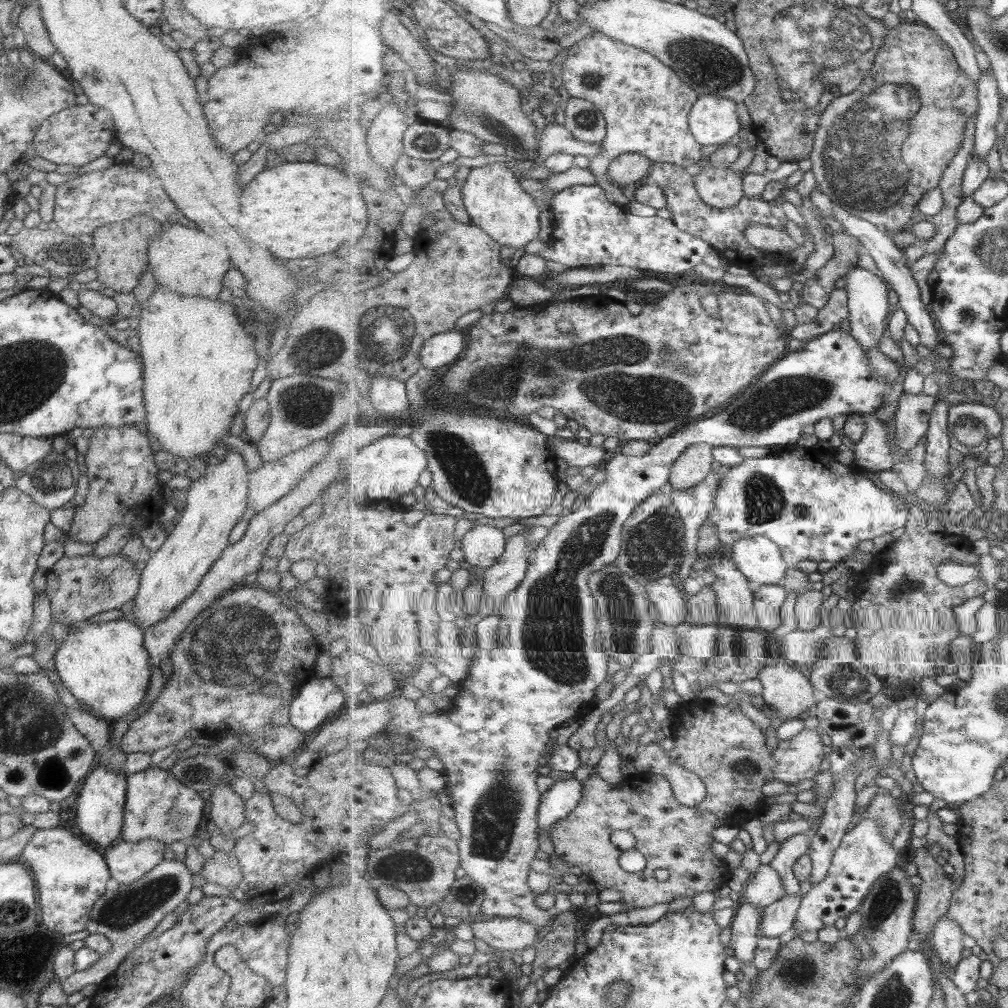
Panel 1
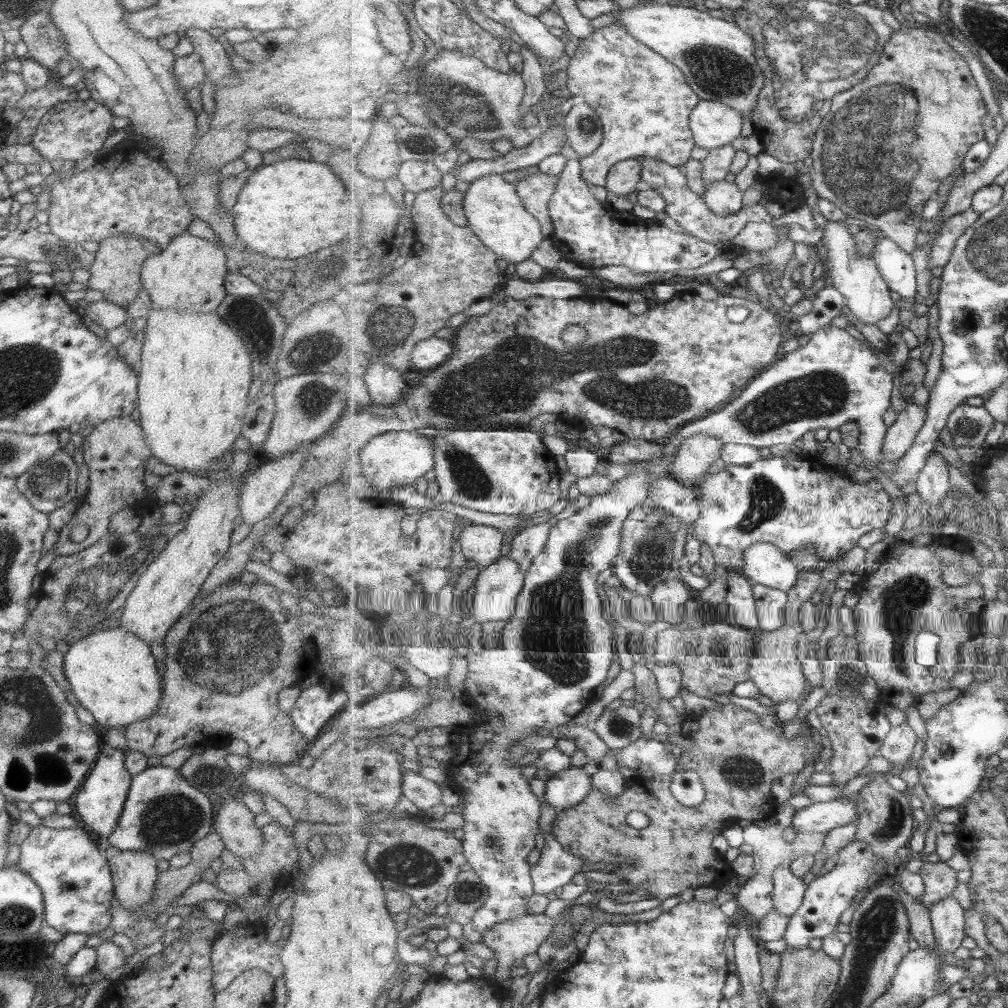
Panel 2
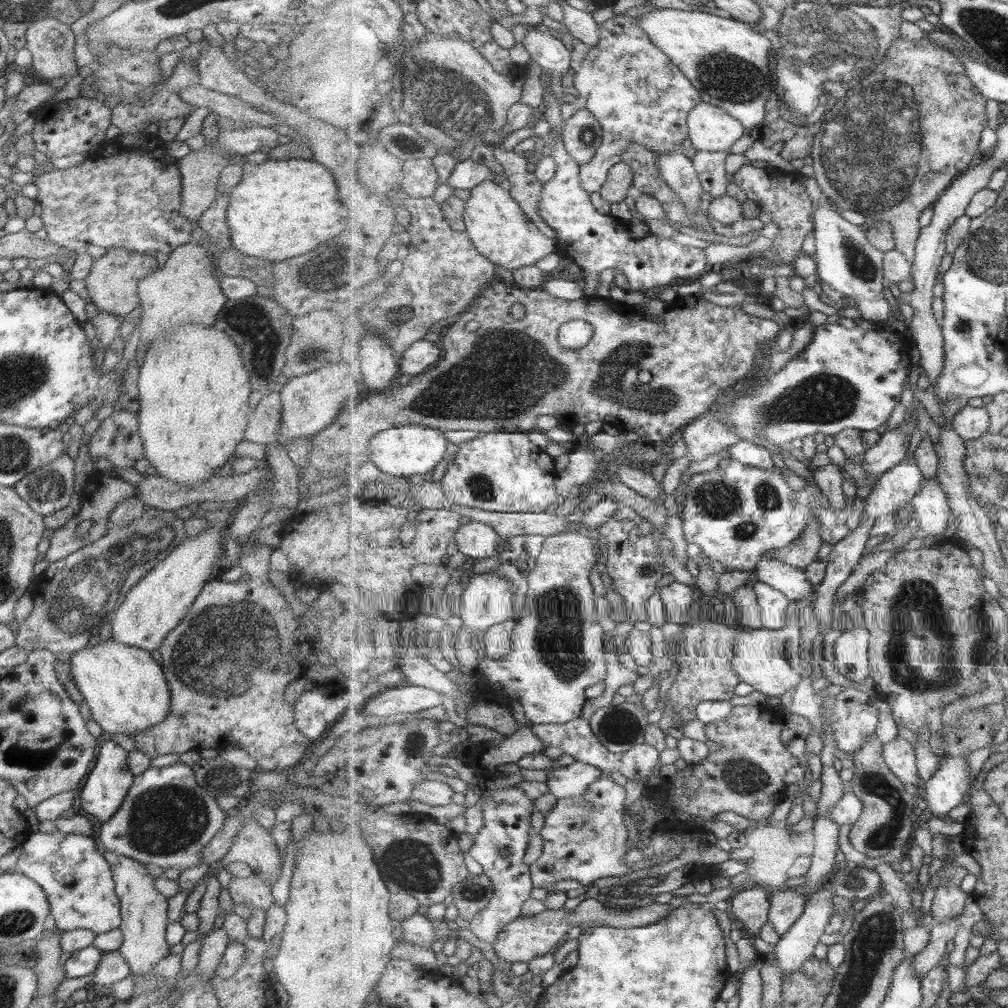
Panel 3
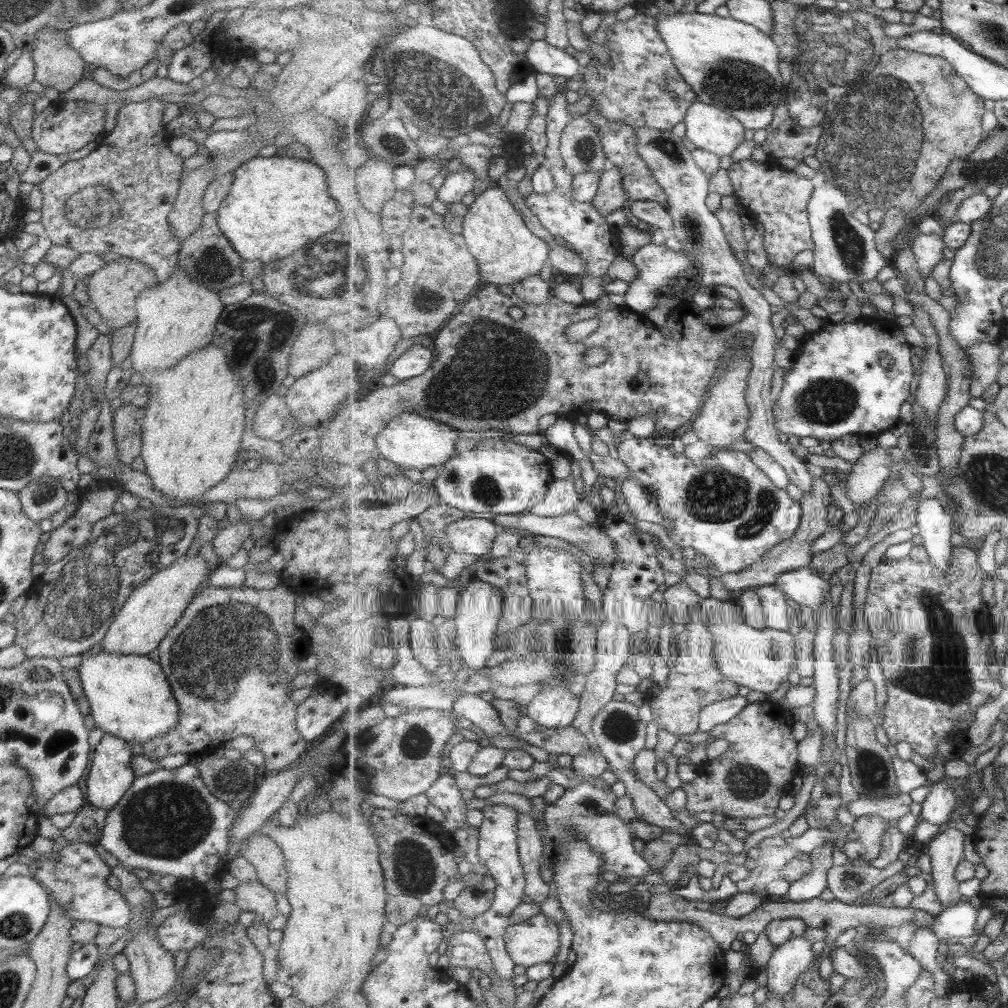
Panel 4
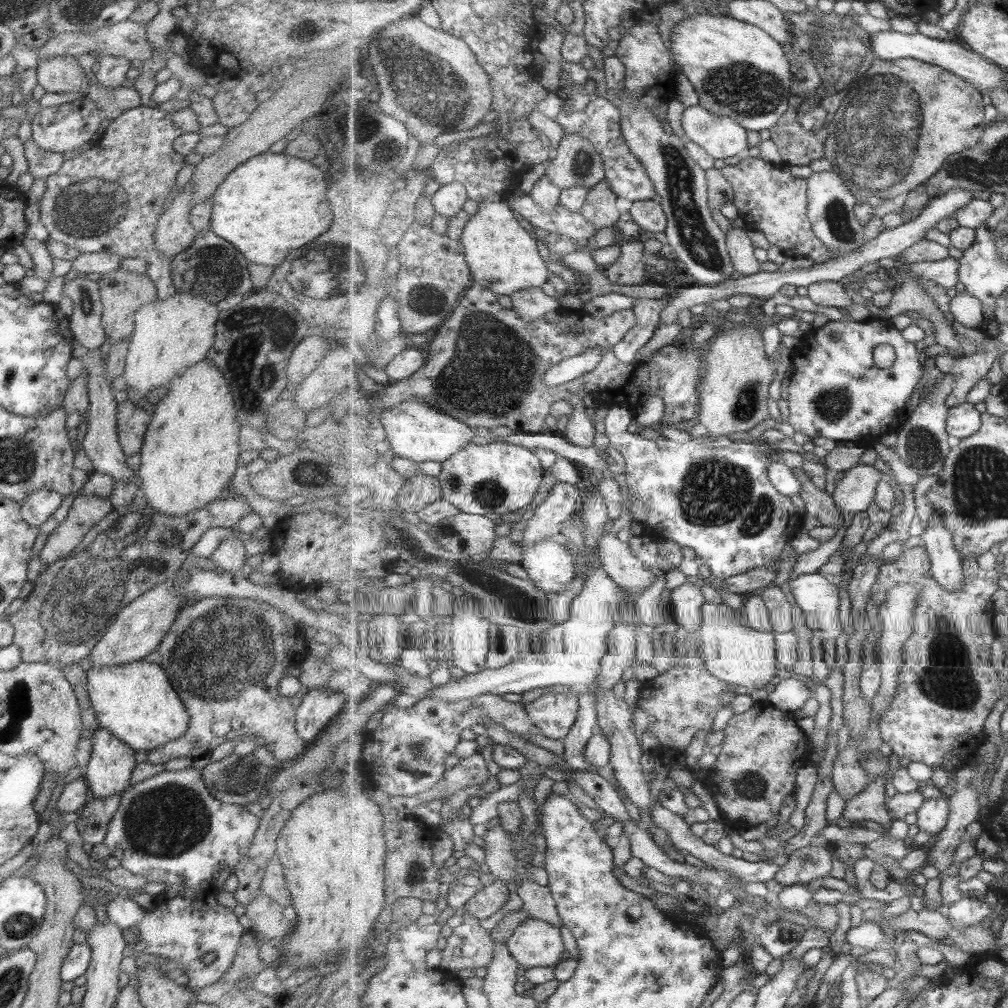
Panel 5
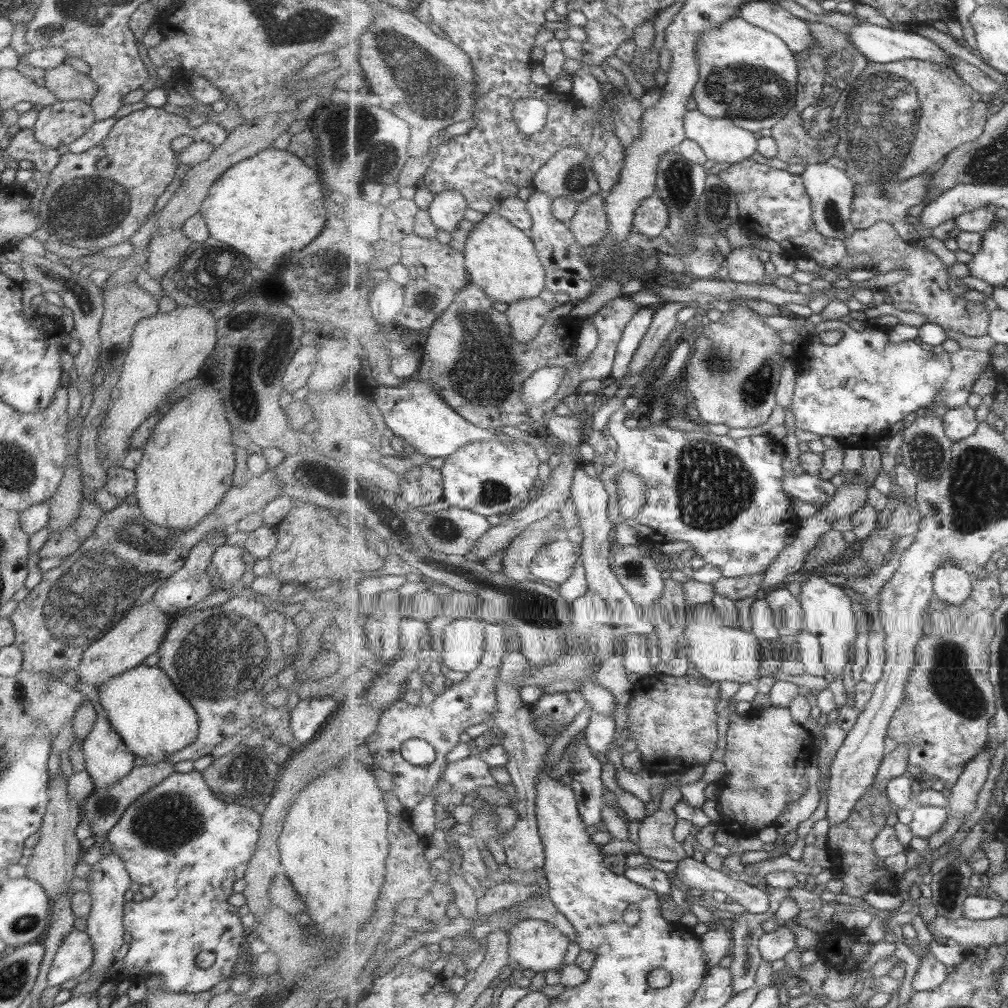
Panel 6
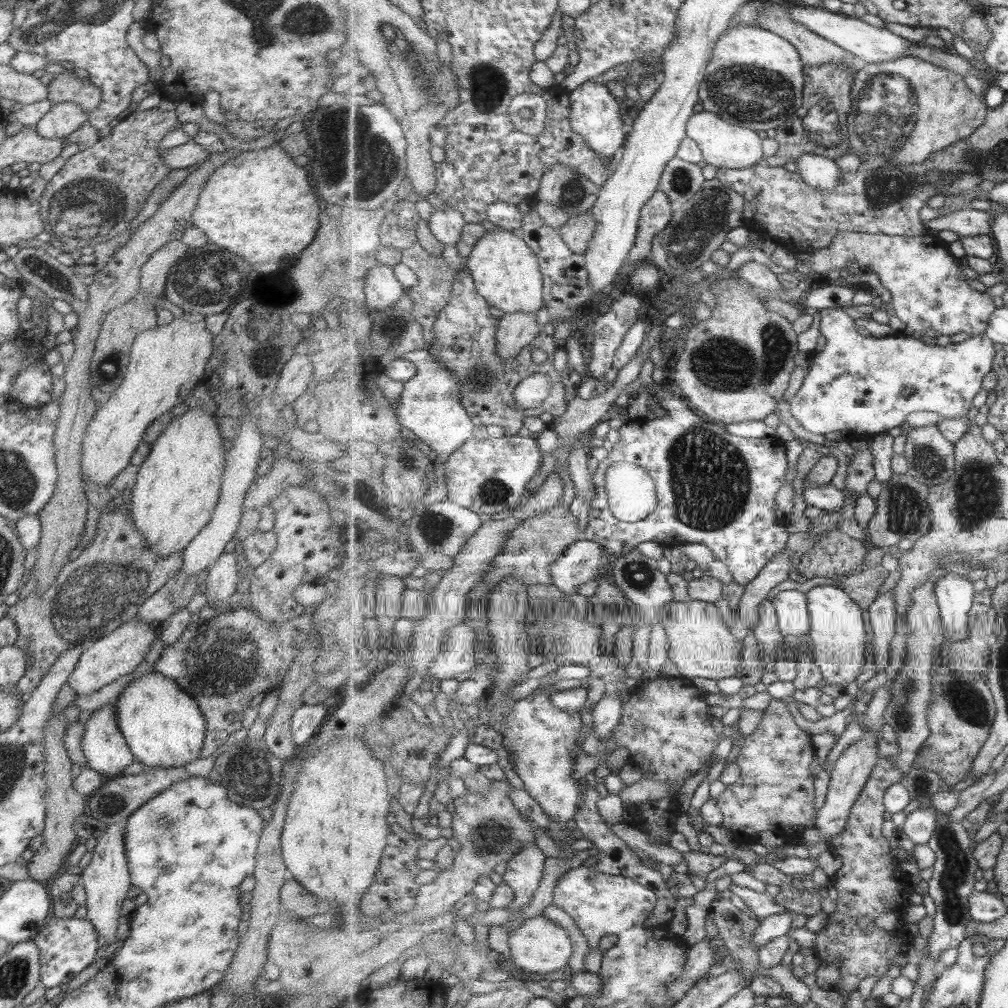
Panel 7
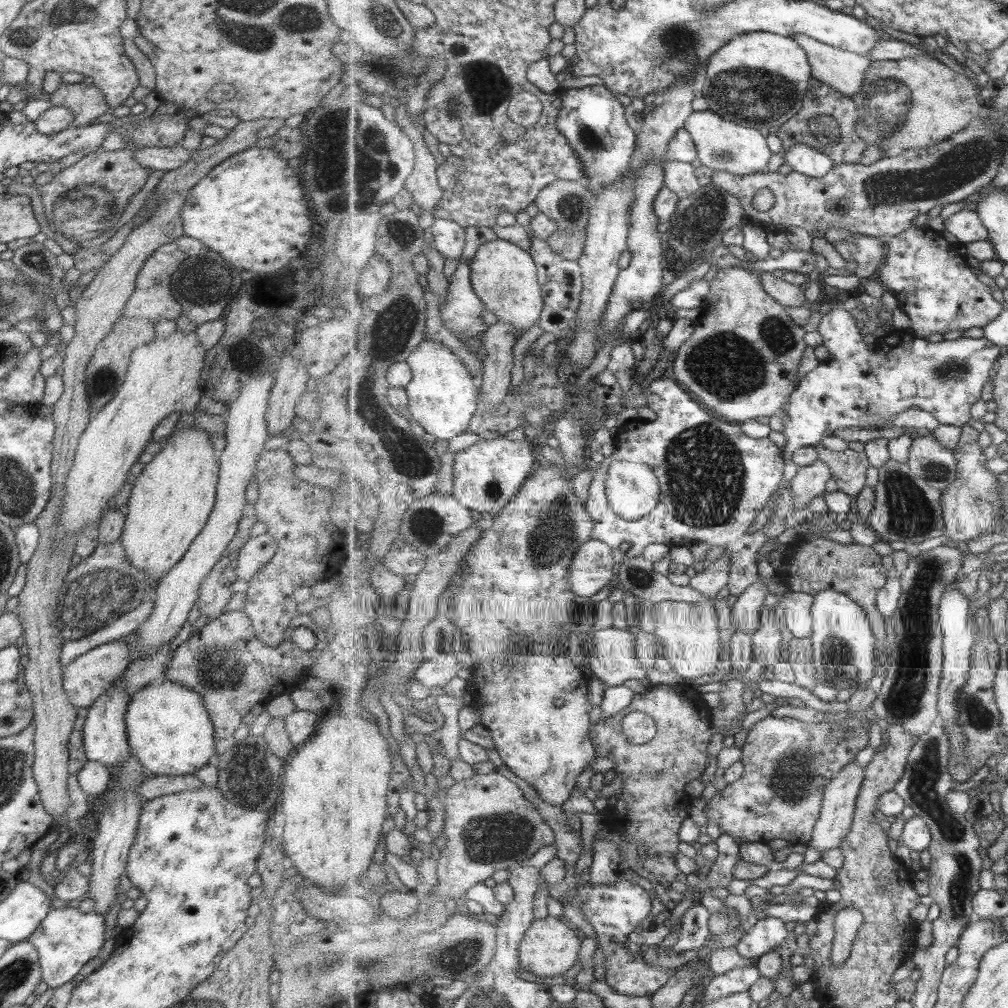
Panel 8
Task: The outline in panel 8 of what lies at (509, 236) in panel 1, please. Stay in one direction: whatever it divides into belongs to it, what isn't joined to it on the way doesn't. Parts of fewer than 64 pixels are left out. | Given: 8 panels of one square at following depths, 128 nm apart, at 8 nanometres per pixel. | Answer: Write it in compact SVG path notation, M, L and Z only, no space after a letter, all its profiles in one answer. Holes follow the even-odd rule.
M497 238L482 244L469 265L473 272L472 284L475 293L499 321L514 324L519 336L535 322L539 322L546 302L538 280L538 265L528 250Z

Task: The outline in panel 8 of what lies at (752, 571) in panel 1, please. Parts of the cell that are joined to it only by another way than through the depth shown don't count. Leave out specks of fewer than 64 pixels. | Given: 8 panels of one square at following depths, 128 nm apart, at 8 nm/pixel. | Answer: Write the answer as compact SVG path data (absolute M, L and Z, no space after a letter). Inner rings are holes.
M827 589L814 596L812 614L814 676L818 682L837 691L866 689L866 682L876 675L877 668L877 639L866 609L845 593Z

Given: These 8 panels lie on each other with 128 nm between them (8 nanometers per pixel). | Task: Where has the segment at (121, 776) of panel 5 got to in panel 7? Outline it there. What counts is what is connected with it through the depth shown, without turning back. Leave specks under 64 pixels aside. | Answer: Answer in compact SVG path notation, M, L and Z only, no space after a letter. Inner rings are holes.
M110 702L95 709L84 723L81 750L85 767L101 776L120 775L134 761L118 729L114 707Z

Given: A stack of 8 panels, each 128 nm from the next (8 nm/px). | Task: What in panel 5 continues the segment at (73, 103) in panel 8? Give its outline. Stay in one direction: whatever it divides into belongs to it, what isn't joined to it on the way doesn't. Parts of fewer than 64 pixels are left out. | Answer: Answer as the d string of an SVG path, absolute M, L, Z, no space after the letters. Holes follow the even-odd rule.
M61 55L39 59L35 69L36 84L44 92L87 91L89 79L74 56Z

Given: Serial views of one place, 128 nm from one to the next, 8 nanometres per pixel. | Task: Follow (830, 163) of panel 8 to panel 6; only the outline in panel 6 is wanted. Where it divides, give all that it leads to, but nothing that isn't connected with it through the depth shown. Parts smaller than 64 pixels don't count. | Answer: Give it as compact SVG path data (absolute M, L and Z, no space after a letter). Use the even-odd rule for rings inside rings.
M823 162L806 166L805 172L801 175L812 201L812 220L817 225L817 231L827 238L845 241L857 232L852 221L852 214L853 199L855 199L858 184L851 180L849 174L848 170L837 170Z

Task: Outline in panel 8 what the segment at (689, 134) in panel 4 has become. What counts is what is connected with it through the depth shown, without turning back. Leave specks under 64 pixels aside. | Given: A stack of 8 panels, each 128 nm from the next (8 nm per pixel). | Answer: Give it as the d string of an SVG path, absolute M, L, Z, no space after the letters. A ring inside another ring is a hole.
M711 110L695 111L687 119L685 128L698 148L698 160L715 171L725 171L735 176L753 176L768 169L774 153L769 149L767 138L759 129L749 128L727 120Z

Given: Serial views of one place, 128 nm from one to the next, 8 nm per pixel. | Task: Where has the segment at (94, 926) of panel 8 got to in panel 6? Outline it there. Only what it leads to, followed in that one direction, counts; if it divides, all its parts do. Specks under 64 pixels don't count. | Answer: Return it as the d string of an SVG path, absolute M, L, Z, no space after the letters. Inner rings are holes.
M74 928L63 939L46 975L47 986L57 986L66 980L76 979L92 963L93 949L85 931Z

